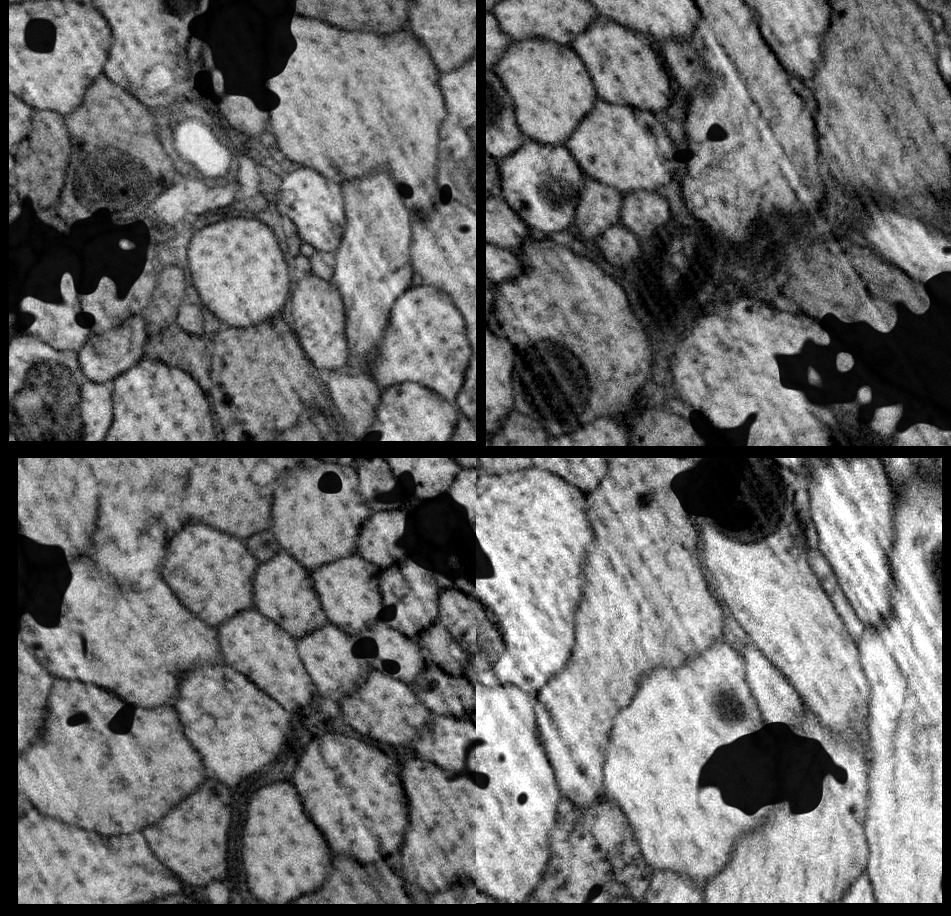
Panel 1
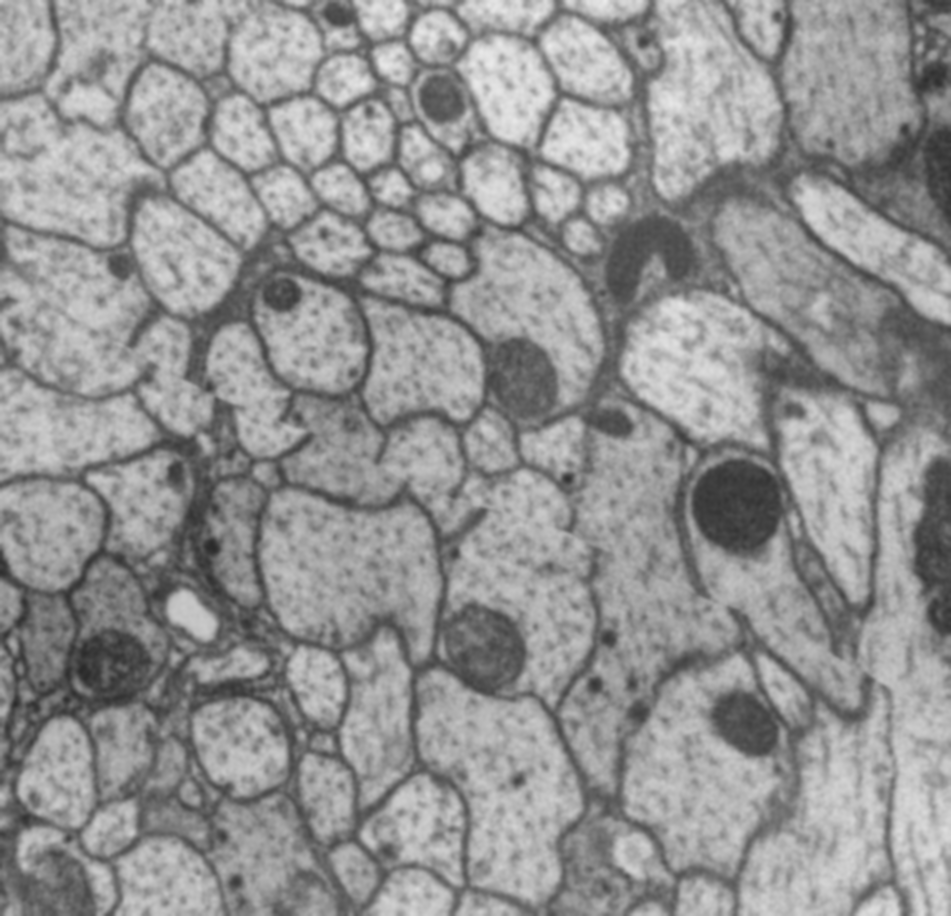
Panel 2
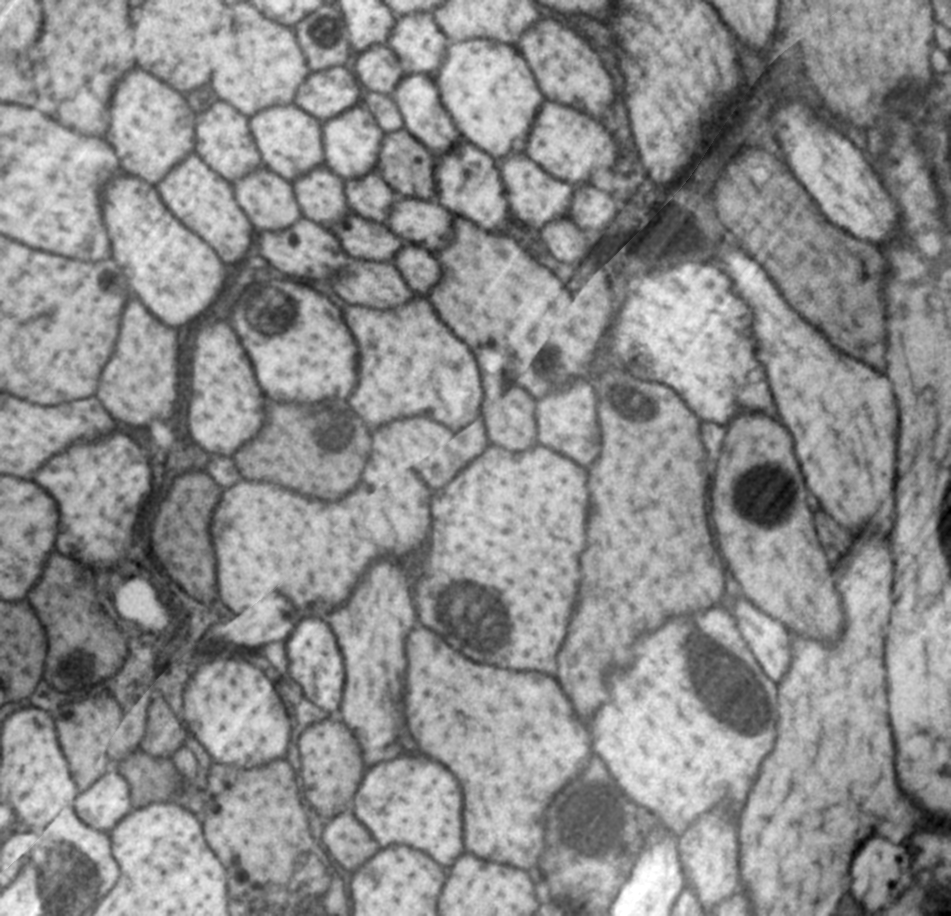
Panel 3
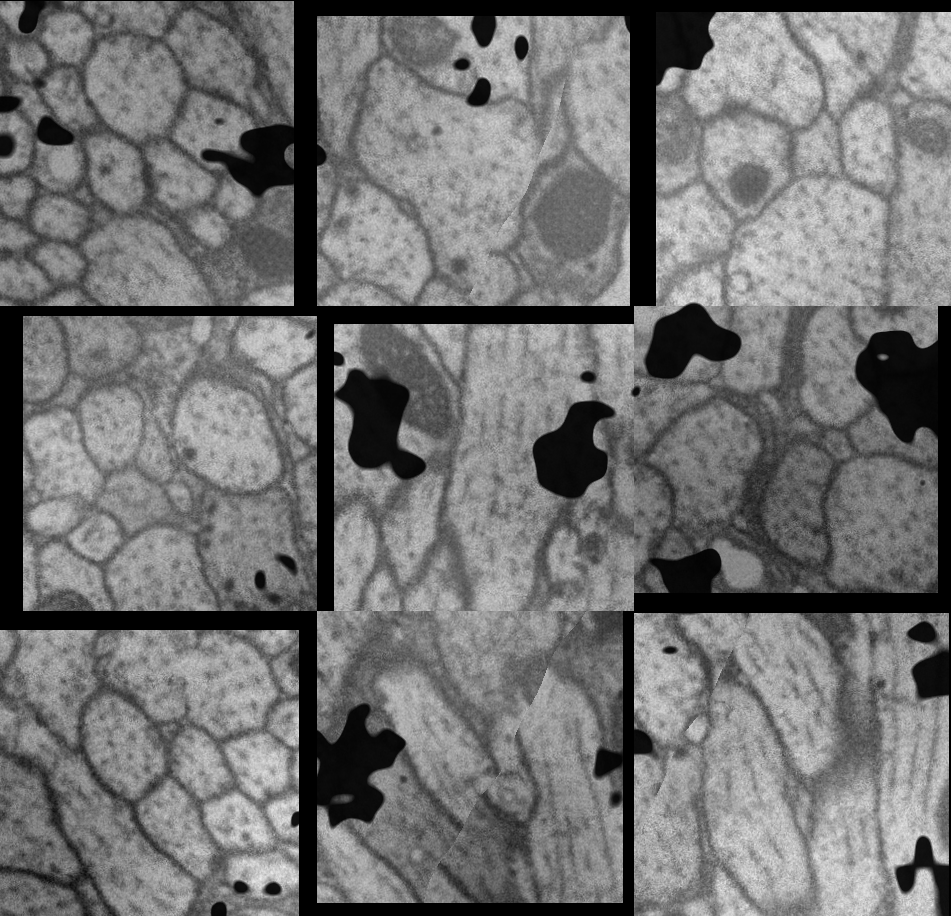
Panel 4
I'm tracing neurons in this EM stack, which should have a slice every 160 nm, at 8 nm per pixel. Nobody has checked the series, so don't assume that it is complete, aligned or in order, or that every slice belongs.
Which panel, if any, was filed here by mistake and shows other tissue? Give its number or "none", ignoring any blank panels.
none

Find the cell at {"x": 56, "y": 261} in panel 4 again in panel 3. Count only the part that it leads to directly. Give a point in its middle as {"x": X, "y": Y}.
{"x": 422, "y": 268}

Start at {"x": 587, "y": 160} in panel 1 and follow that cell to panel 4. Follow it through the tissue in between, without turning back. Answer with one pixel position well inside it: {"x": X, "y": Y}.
{"x": 222, "y": 137}

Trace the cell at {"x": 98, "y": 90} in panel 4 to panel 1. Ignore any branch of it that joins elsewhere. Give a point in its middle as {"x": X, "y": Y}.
{"x": 553, "y": 92}

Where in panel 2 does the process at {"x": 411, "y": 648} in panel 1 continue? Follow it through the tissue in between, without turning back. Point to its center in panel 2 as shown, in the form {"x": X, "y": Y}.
{"x": 340, "y": 187}

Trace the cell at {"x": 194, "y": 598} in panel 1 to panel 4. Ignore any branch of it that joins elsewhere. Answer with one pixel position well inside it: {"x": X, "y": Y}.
{"x": 126, "y": 751}

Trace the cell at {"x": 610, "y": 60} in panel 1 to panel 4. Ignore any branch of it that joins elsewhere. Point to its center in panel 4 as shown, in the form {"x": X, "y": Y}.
{"x": 215, "y": 61}

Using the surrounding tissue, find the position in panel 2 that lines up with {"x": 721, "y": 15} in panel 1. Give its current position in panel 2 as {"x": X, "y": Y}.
{"x": 696, "y": 21}

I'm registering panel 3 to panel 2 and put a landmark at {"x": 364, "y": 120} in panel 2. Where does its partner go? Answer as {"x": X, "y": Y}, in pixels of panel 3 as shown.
{"x": 364, "y": 142}

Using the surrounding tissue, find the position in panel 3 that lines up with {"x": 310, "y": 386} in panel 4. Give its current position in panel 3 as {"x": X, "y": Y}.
{"x": 312, "y": 647}

